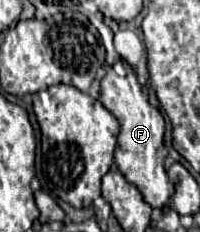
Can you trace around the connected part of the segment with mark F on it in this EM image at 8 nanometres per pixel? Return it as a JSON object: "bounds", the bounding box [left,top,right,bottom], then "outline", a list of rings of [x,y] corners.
{"bounds":[102,63,174,209],"outline":[[[116,63],[110,67],[112,73],[106,73],[102,79],[102,105],[120,121],[120,135],[118,135],[118,145],[114,153],[114,163],[120,169],[120,173],[130,181],[132,185],[138,187],[142,193],[144,201],[154,207],[154,209],[166,209],[168,201],[172,199],[174,185],[164,169],[164,157],[166,147],[162,143],[164,137],[164,117],[156,107],[150,105],[148,95],[144,89],[138,85],[136,75],[128,63]]]}

